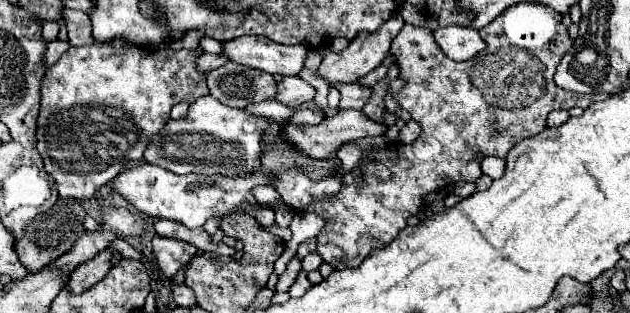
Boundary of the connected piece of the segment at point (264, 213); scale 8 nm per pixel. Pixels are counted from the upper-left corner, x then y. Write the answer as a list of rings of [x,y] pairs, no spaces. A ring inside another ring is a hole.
[[[257,207],[257,211],[249,211],[249,215],[255,217],[257,221],[261,221],[261,225],[265,225],[265,227],[275,225],[275,213],[269,207],[261,207],[261,209]]]

